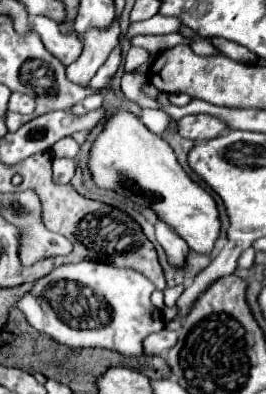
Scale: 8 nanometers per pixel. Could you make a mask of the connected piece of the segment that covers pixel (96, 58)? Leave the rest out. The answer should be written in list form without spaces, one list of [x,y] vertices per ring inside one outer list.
[[[113,21],[113,25],[107,31],[91,29],[89,33],[85,33],[85,41],[83,41],[85,47],[83,47],[81,57],[67,67],[69,81],[81,87],[89,87],[89,81],[93,79],[97,69],[103,65],[109,51],[117,45],[119,35],[121,33],[119,33],[117,21]]]

